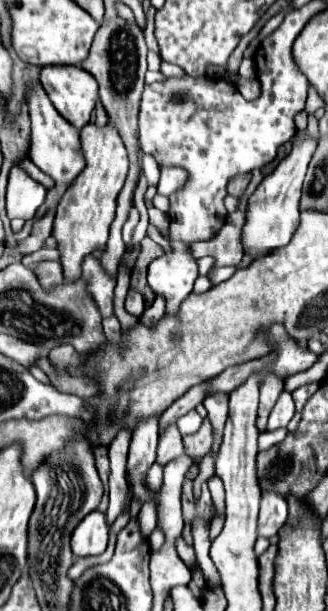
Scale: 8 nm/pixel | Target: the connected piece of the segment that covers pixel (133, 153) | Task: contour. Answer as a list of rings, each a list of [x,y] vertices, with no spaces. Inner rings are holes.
[[[122,18],[110,20],[110,22],[102,22],[94,44],[90,48],[88,58],[80,64],[86,72],[90,72],[98,86],[100,86],[100,102],[104,104],[106,112],[108,112],[108,120],[110,124],[114,124],[126,144],[128,156],[130,156],[130,172],[126,176],[126,184],[122,188],[122,192],[118,194],[118,208],[116,208],[116,218],[110,226],[110,238],[106,244],[106,252],[100,258],[102,266],[106,268],[106,272],[110,276],[118,274],[118,262],[126,250],[124,242],[122,242],[122,224],[128,218],[128,210],[132,206],[132,196],[134,196],[134,188],[136,188],[136,180],[138,180],[138,172],[140,172],[140,160],[142,160],[142,152],[138,148],[138,112],[140,112],[140,96],[144,90],[144,74],[146,74],[146,42],[144,42],[144,34],[140,32],[140,28],[136,24],[128,24],[122,22]]]

